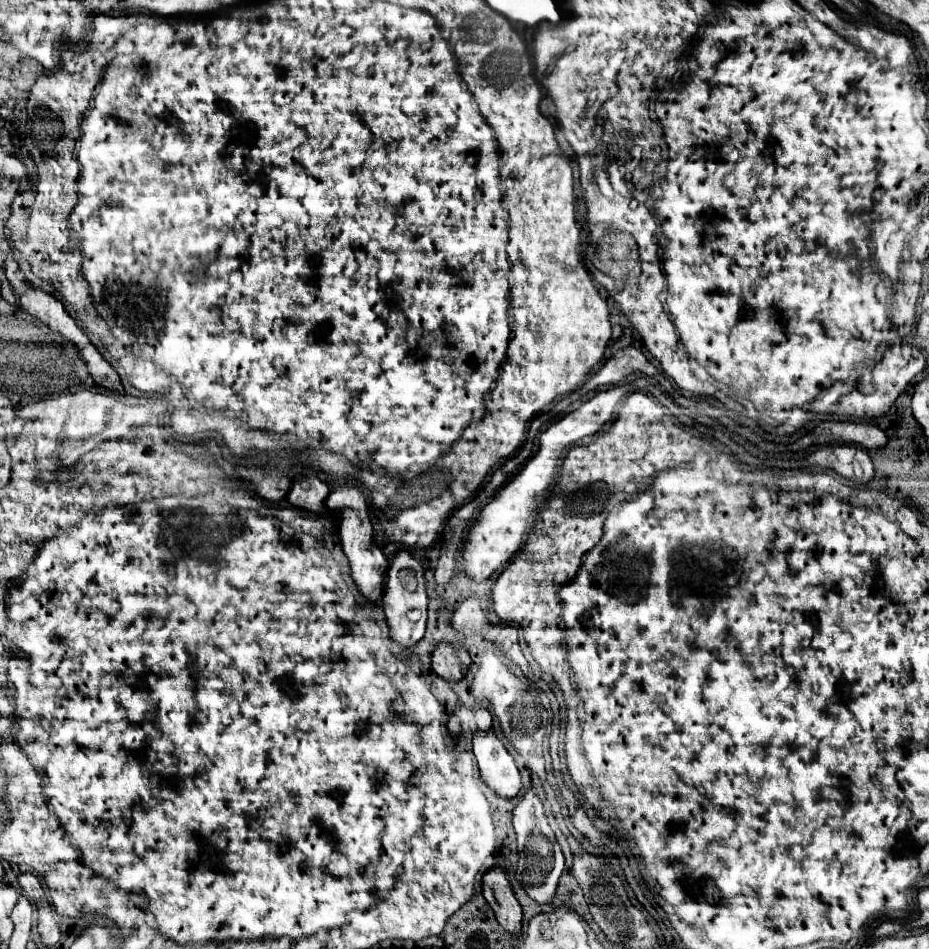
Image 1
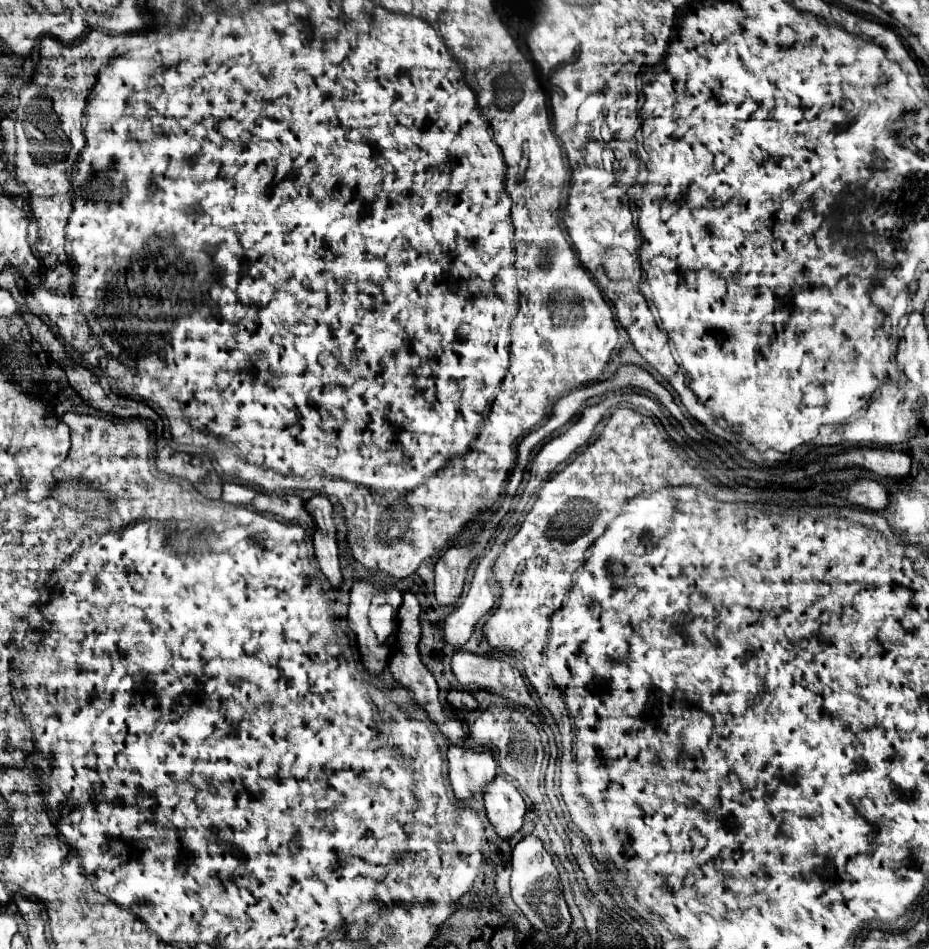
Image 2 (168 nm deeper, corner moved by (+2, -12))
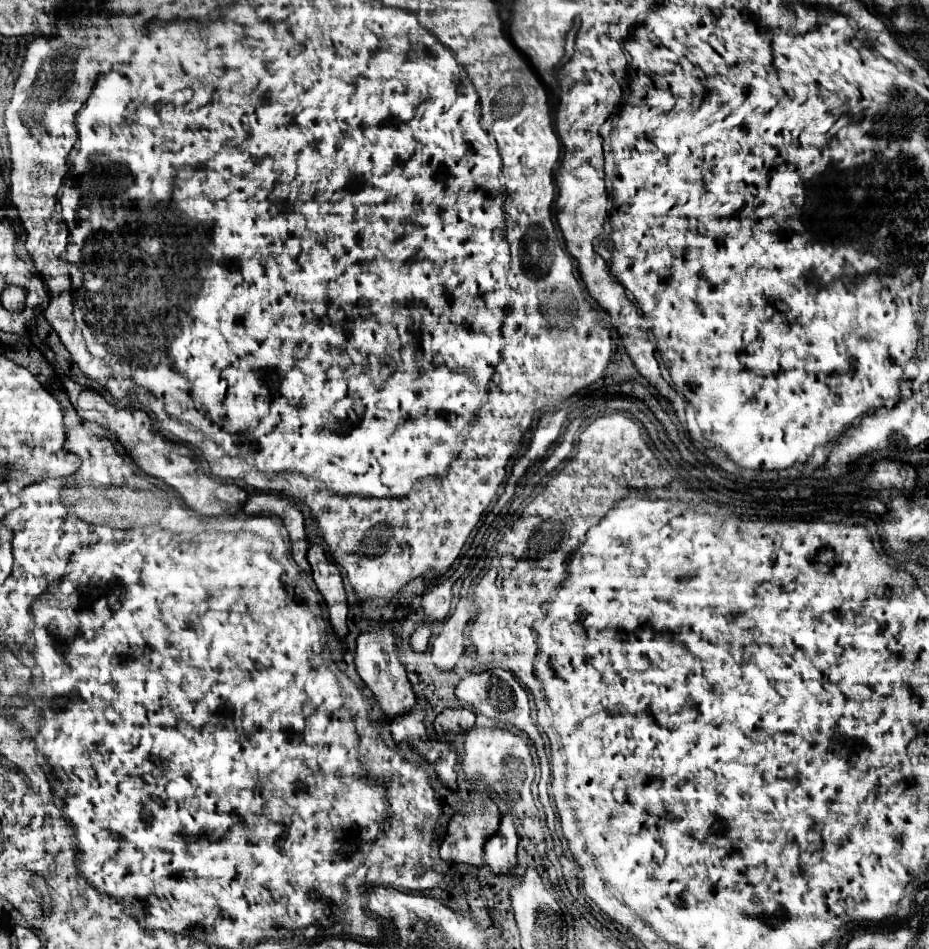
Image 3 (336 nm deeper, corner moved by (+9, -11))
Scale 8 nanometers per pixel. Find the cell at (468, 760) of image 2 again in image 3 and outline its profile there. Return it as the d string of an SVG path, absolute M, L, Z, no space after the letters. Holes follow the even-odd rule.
M484 798L484 806L476 814L456 814L446 830L446 838L440 844L440 858L446 862L468 864L482 868L482 850L486 838L498 832L500 814L492 798Z

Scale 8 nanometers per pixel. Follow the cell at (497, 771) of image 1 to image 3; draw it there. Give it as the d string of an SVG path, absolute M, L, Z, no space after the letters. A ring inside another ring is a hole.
M504 814L500 820L498 834L492 836L484 846L484 860L492 874L498 874L498 876L514 874L518 866L516 846L518 846L518 836L514 830L512 816Z

